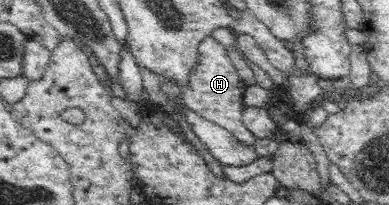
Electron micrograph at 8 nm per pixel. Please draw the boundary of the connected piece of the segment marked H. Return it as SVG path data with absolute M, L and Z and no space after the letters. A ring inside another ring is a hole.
M211 35L205 37L197 50L198 64L190 74L189 85L183 96L183 103L209 121L215 122L228 132L235 134L240 142L255 147L259 138L246 127L244 119L242 119L244 118L244 110L248 106L241 104L241 94L249 84L240 77L240 73L232 64L228 53L220 45L220 42L212 38Z

